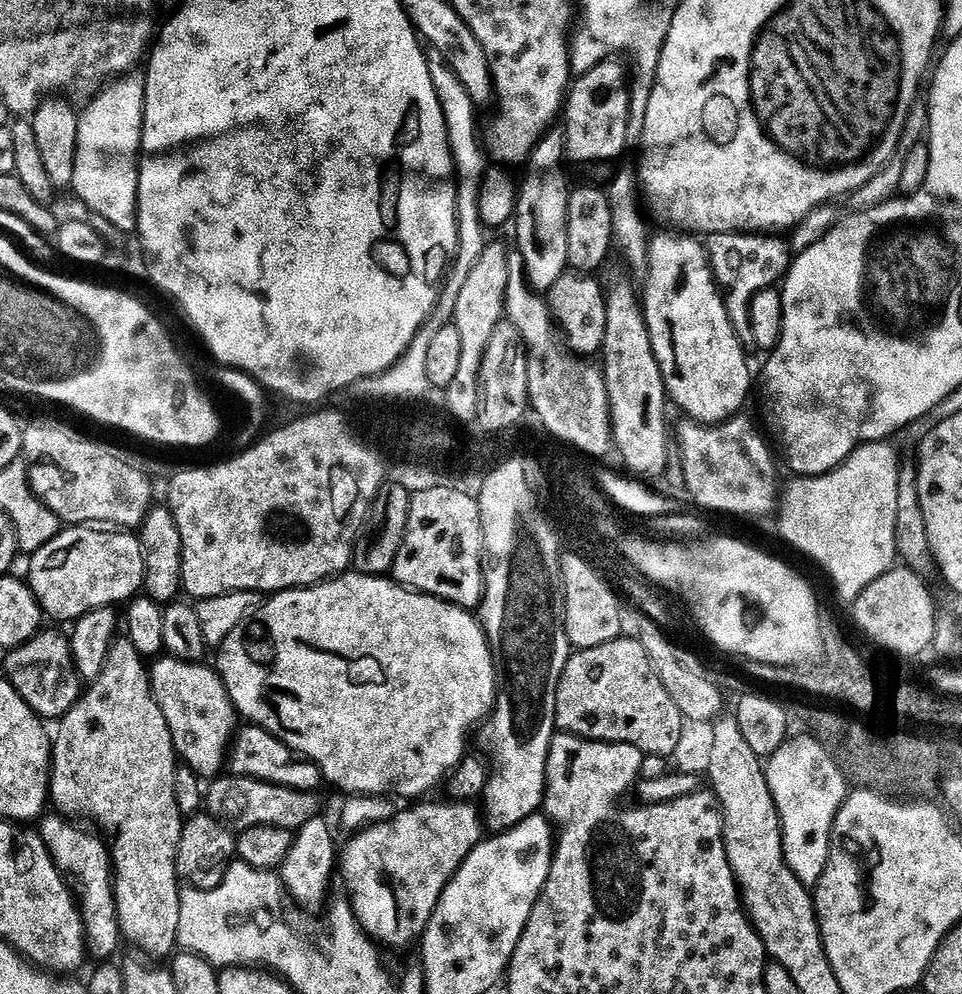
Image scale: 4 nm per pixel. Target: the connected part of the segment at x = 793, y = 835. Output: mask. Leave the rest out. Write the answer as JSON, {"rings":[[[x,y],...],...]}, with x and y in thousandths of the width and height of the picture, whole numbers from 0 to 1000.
{"rings":[[[840,738],[820,743],[819,747],[814,748],[806,759],[797,762],[796,776],[800,799],[805,803],[811,820],[817,867],[835,889],[847,891],[854,883],[856,876],[859,875],[861,859],[866,854],[865,832],[874,811],[881,803],[883,785],[877,781],[876,775],[870,771],[866,758],[861,756],[851,743]]]}

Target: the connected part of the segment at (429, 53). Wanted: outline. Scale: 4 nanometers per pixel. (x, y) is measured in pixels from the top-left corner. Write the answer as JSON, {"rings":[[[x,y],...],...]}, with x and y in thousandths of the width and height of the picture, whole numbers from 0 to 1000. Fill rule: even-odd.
{"rings":[[[444,45],[441,48],[441,56],[444,58],[444,68],[447,70],[448,81],[451,82],[452,93],[460,107],[460,117],[465,119],[467,152],[473,176],[475,173],[482,190],[491,193],[491,195],[496,194],[498,184],[503,181],[507,170],[507,163],[505,163],[507,157],[505,153],[503,155],[497,139],[497,125],[495,123],[497,111],[476,76],[463,62],[463,56],[459,52],[454,47]]]}

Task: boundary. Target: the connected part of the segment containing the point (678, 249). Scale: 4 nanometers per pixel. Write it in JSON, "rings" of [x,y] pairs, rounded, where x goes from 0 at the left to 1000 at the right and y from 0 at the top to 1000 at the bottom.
{"rings":[[[690,231],[677,238],[672,255],[672,279],[674,287],[667,290],[669,323],[676,336],[680,360],[690,381],[691,395],[700,407],[712,414],[716,424],[725,427],[752,427],[766,418],[778,402],[782,390],[782,374],[773,359],[774,347],[765,338],[757,319],[753,299],[744,287],[740,265],[736,263],[736,251],[722,236],[708,235],[703,231]]]}

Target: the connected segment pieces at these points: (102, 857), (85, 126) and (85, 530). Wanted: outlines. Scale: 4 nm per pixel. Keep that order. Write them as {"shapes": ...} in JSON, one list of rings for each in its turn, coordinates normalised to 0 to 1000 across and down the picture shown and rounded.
{"shapes":[[[[53,819],[45,822],[40,836],[46,849],[50,852],[54,866],[60,870],[68,882],[77,886],[83,915],[87,920],[89,946],[94,951],[95,961],[97,958],[106,968],[120,963],[120,958],[124,956],[125,950],[127,951],[127,939],[125,925],[121,922],[119,872],[113,850],[109,846],[107,849],[102,842],[95,841],[94,838],[86,837],[83,833],[78,833],[73,826],[65,825],[62,821],[53,821]]],[[[134,74],[124,77],[120,82],[113,84],[111,88],[100,94],[95,98],[93,107],[88,113],[82,114],[82,125],[80,133],[80,155],[79,162],[77,163],[77,179],[74,185],[74,192],[79,192],[79,197],[97,213],[100,217],[105,217],[112,225],[117,225],[125,233],[137,233],[142,232],[141,227],[141,208],[143,207],[143,187],[146,186],[146,163],[148,160],[148,150],[146,144],[150,138],[150,76],[143,74]]],[[[74,528],[32,556],[30,563],[33,594],[45,615],[62,624],[77,626],[102,612],[132,607],[150,592],[150,551],[144,540],[131,533]]]]}

